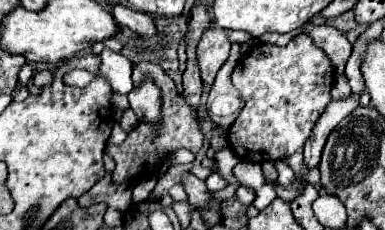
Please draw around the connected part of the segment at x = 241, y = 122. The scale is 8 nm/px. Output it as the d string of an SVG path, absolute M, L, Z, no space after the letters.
M300 34L294 40L290 40L286 46L276 46L266 42L252 44L246 56L234 68L232 84L244 98L244 108L240 110L238 118L228 130L228 144L232 152L240 160L250 160L256 164L268 160L276 162L290 156L292 152L302 152L304 142L314 128L314 120L318 120L322 108L326 106L326 100L330 100L330 90L334 84L334 66L330 58L312 44L310 36Z

